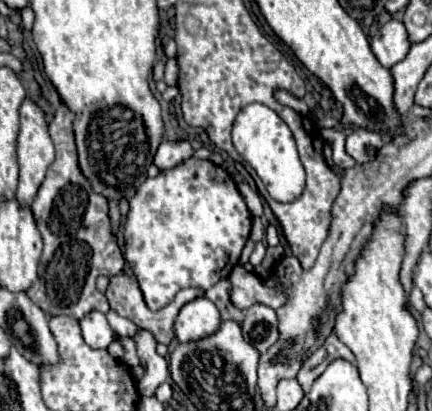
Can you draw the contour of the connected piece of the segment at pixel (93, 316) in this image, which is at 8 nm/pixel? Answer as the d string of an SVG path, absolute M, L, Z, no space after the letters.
M98 310L86 314L86 318L80 320L80 328L90 348L108 348L108 344L116 338L114 330L110 330L110 324L106 322L106 316Z

